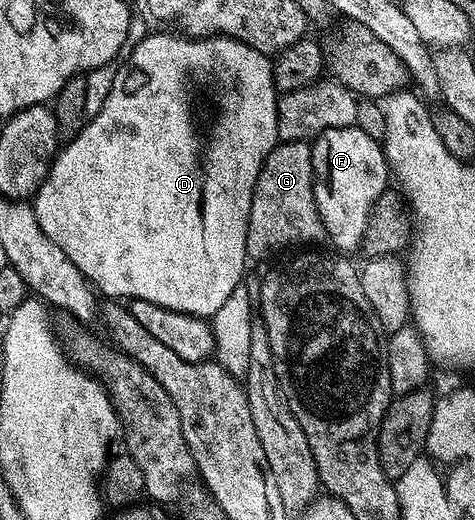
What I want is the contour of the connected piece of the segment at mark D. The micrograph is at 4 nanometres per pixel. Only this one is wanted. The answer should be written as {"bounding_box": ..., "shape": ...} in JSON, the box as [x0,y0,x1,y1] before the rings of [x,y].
{"bounding_box":[33,34,280,320],"shape":[[[147,34],[135,47],[130,47],[131,55],[128,56],[127,63],[116,72],[99,111],[96,114],[94,111],[88,117],[83,131],[56,153],[47,179],[33,196],[33,205],[37,224],[41,224],[41,232],[45,232],[45,236],[49,236],[49,240],[53,240],[53,244],[57,244],[57,248],[61,248],[61,252],[65,252],[65,256],[77,264],[77,268],[100,295],[107,294],[103,296],[111,300],[149,300],[153,304],[161,304],[161,308],[209,320],[217,308],[229,300],[233,288],[244,281],[243,269],[249,265],[247,229],[251,201],[259,179],[259,170],[265,164],[269,152],[273,152],[279,142],[277,108],[280,95],[275,88],[272,59],[257,48],[236,38],[189,38],[176,34]]]}

